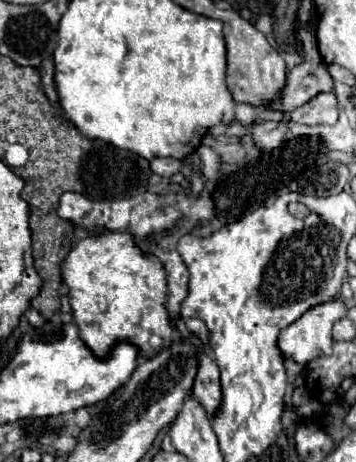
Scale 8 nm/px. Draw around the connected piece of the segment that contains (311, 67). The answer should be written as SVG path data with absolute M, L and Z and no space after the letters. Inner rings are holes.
M313 22L307 28L299 30L305 50L305 62L295 66L287 72L287 84L281 90L281 96L263 108L267 110L279 110L279 112L293 112L295 108L303 106L309 98L317 96L319 92L331 92L333 80L329 72L325 70L325 64L321 62L321 56L317 52L317 40L315 40L315 26Z

